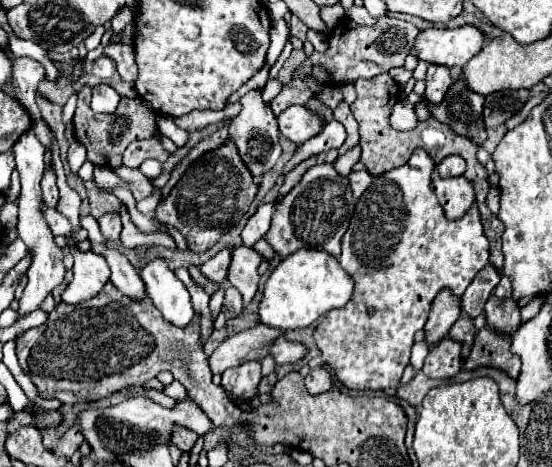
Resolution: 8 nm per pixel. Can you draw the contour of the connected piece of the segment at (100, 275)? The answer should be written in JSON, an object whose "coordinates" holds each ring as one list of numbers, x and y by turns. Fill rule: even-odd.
{"coordinates":[[67,237,67,241,70,254,74,256,74,266,72,266,74,278,68,284,68,288,62,292,62,300,72,304,72,296,82,296,80,300,96,296,108,282,110,272,108,272,108,262,102,256,94,254,92,250,82,252,70,237]]}

